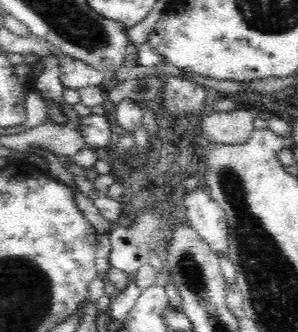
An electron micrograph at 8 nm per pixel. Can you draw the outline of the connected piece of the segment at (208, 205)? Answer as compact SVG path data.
M204 186L183 195L188 221L204 238L214 253L224 253L229 258L228 222L226 212L213 200Z

